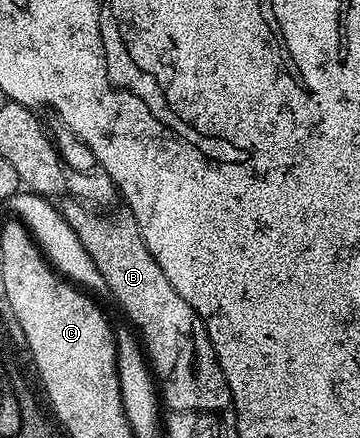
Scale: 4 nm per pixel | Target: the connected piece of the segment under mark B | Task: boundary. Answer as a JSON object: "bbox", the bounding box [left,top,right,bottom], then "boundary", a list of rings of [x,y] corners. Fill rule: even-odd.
{"bbox":[60,198,232,414],"boundary":[[[66,198],[66,201],[60,204],[60,211],[68,226],[72,226],[76,238],[80,238],[84,250],[88,250],[96,270],[100,270],[106,283],[107,293],[111,297],[114,295],[115,302],[126,311],[127,318],[131,320],[129,323],[136,329],[141,346],[148,357],[149,367],[156,377],[161,403],[165,407],[167,404],[171,413],[215,414],[214,412],[222,412],[225,408],[227,411],[232,404],[230,387],[224,378],[224,370],[220,370],[216,350],[206,333],[206,324],[196,314],[196,310],[192,310],[192,306],[188,306],[188,302],[184,302],[184,298],[176,294],[176,286],[172,286],[172,282],[164,278],[164,270],[160,270],[148,246],[144,246],[144,238],[140,234],[138,224],[134,221],[134,215],[129,210],[121,210],[122,212],[114,210],[108,214],[111,216],[108,216],[74,198]]]}

